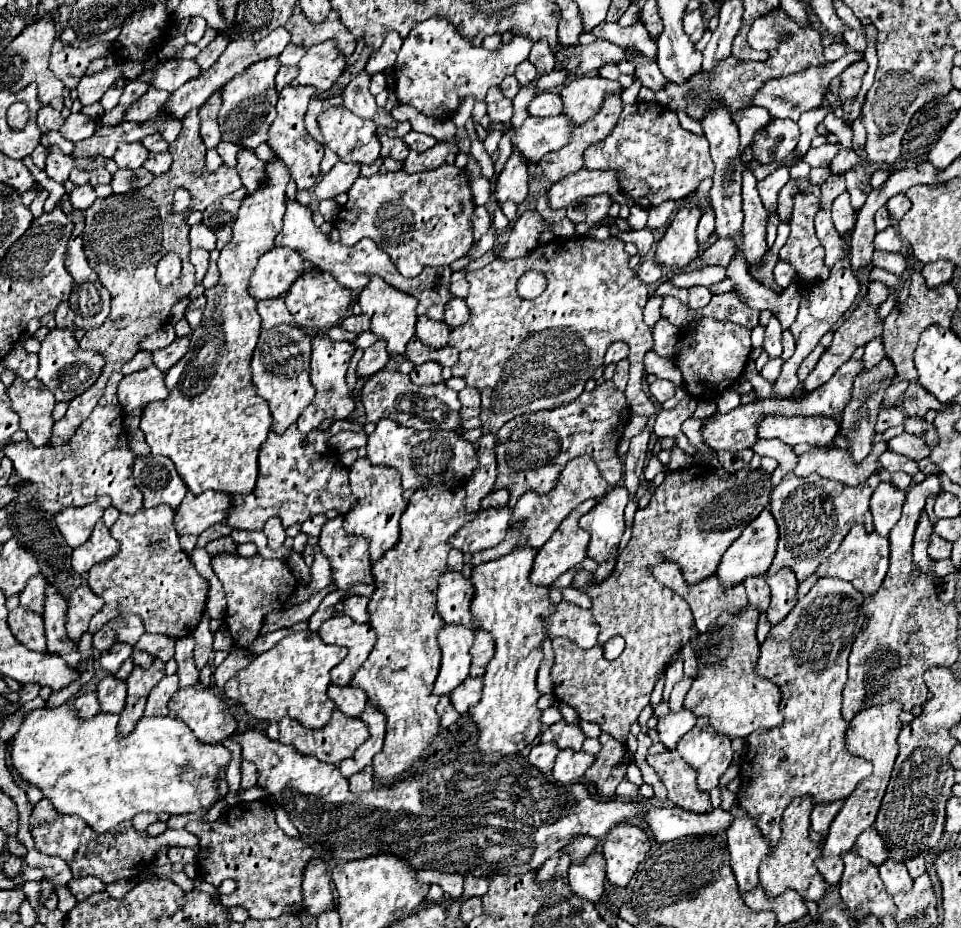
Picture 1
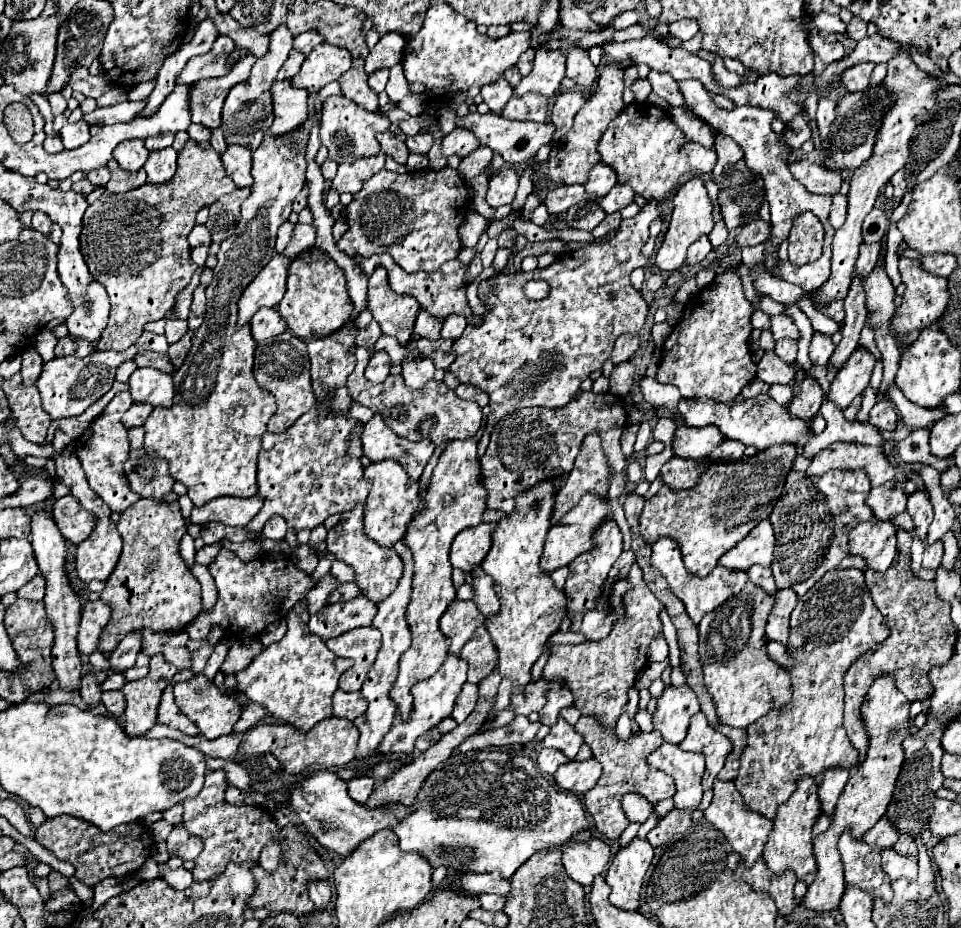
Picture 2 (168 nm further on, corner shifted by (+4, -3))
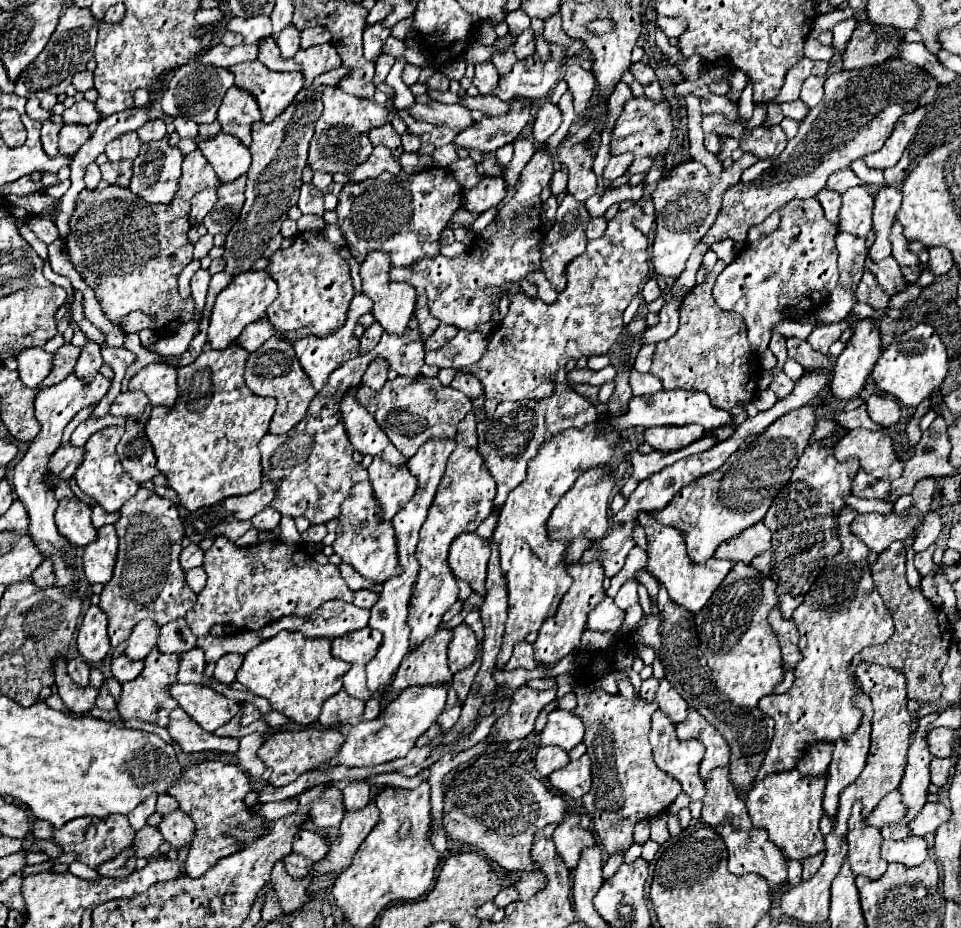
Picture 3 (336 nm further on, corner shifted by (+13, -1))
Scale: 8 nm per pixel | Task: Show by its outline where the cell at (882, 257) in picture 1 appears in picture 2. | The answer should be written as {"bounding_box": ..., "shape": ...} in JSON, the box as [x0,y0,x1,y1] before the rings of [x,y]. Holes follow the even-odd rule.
{"bounding_box":[854,244,880,278],"shape":[[[862,244],[860,256],[854,266],[854,276],[862,276],[862,278],[870,276],[870,272],[878,262],[878,256],[880,256],[880,244]]]}

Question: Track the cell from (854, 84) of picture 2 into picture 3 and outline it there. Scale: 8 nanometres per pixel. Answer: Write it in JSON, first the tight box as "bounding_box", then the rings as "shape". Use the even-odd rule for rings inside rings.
{"bounding_box":[843,22,893,70],"shape":[[[863,22],[855,28],[843,54],[843,70],[859,70],[885,62],[893,54],[889,36],[877,36],[871,32],[871,24]]]}

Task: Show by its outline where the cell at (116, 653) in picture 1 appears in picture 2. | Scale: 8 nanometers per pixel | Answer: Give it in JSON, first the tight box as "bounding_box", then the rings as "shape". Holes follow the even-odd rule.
{"bounding_box":[110,632,142,670],"shape":[[[134,632],[134,634],[128,634],[120,644],[118,648],[112,652],[110,656],[110,666],[114,670],[128,670],[130,666],[134,666],[136,662],[136,656],[138,652],[142,650],[142,634],[140,632]]]}

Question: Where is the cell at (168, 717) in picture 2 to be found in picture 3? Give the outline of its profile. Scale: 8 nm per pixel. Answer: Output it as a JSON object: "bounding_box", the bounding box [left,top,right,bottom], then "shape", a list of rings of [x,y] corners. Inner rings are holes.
{"bounding_box":[169,708,239,752],"shape":[[[181,708],[169,712],[169,726],[171,738],[181,746],[183,752],[201,752],[201,750],[215,750],[215,752],[237,752],[239,740],[231,736],[215,736],[205,732],[197,722],[193,722]]]}

